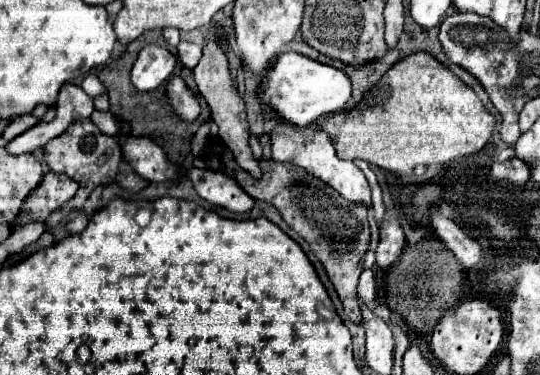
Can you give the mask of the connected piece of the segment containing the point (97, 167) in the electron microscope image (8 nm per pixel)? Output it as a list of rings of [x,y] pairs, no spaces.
[[[78,121],[74,125],[70,125],[66,129],[66,133],[54,137],[46,147],[44,147],[44,155],[46,155],[46,163],[50,169],[58,171],[58,173],[66,173],[70,179],[74,179],[80,187],[78,187],[78,193],[66,201],[60,209],[56,209],[48,219],[46,219],[46,225],[48,227],[58,227],[66,215],[74,209],[82,209],[86,199],[90,197],[90,193],[98,187],[98,185],[108,185],[116,179],[116,173],[118,173],[118,165],[120,165],[120,159],[122,159],[122,149],[118,145],[118,139],[116,137],[108,137],[108,135],[102,135],[100,129],[90,121]]]

